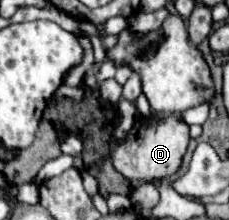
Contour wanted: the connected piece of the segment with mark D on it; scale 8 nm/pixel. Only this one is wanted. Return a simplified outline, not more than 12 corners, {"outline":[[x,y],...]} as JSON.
{"outline":[[177,115],[139,119],[111,153],[131,183],[181,167],[189,127]]}

